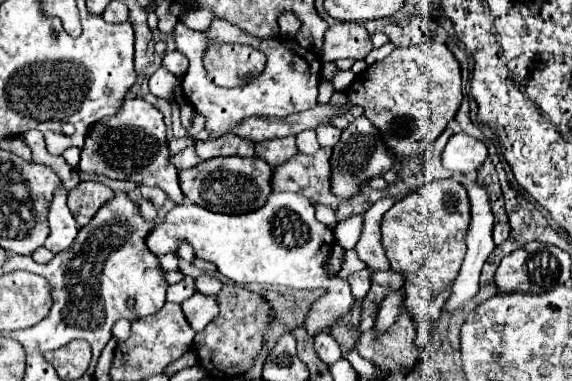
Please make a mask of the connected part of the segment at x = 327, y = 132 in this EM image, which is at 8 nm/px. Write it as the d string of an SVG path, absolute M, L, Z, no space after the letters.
M321 125L321 127L317 127L317 139L319 139L319 143L323 147L335 145L339 141L339 135L341 135L341 131L337 127L333 127L333 125Z

